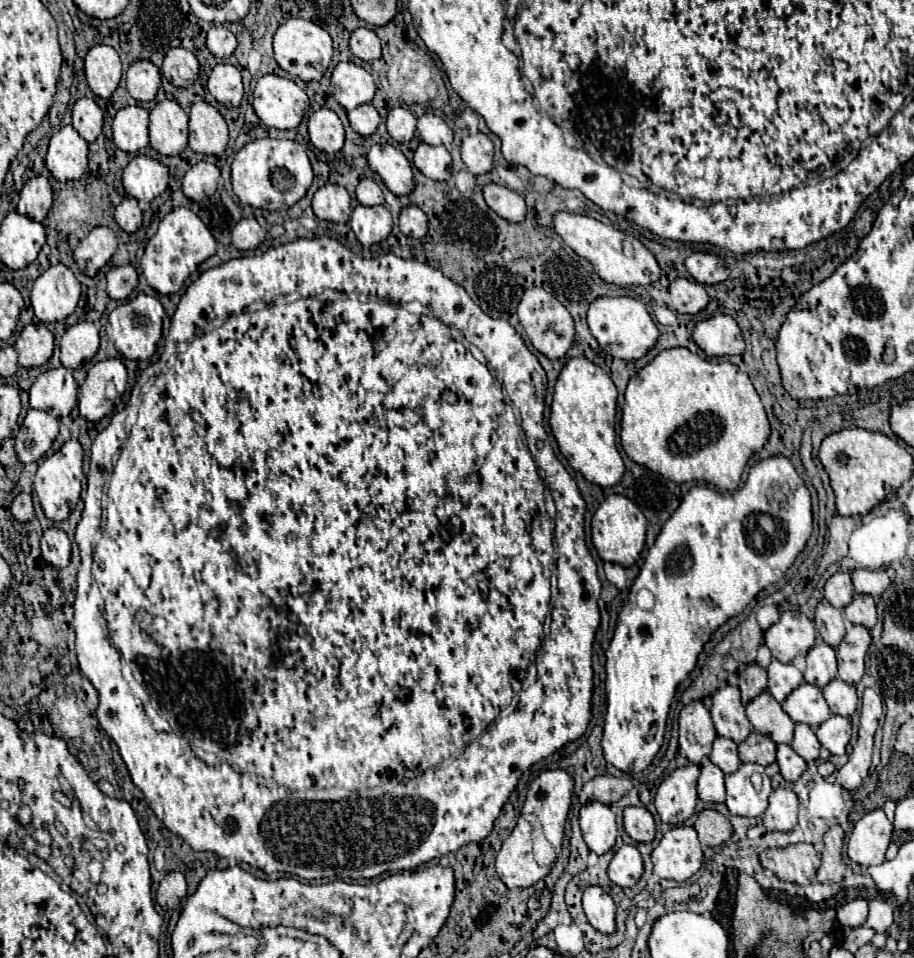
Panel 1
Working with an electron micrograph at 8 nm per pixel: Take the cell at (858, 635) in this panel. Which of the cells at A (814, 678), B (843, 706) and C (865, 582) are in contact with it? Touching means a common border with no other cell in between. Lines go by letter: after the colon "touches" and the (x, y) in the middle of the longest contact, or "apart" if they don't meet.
A: touches (837, 662)
B: touches (845, 681)
C: apart

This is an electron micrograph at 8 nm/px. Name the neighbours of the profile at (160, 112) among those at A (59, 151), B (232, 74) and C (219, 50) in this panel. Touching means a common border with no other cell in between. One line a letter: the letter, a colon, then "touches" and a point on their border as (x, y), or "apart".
A: apart
B: apart
C: apart

